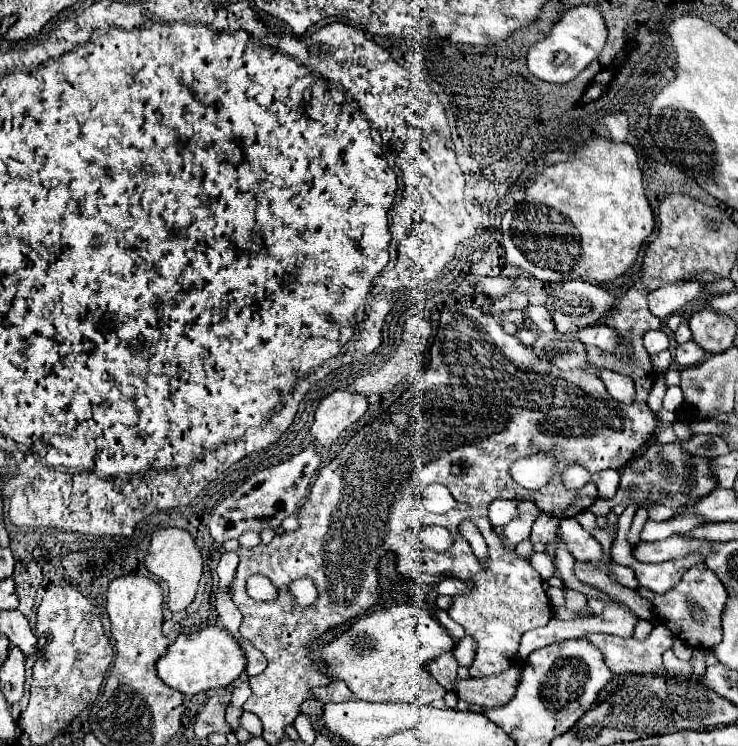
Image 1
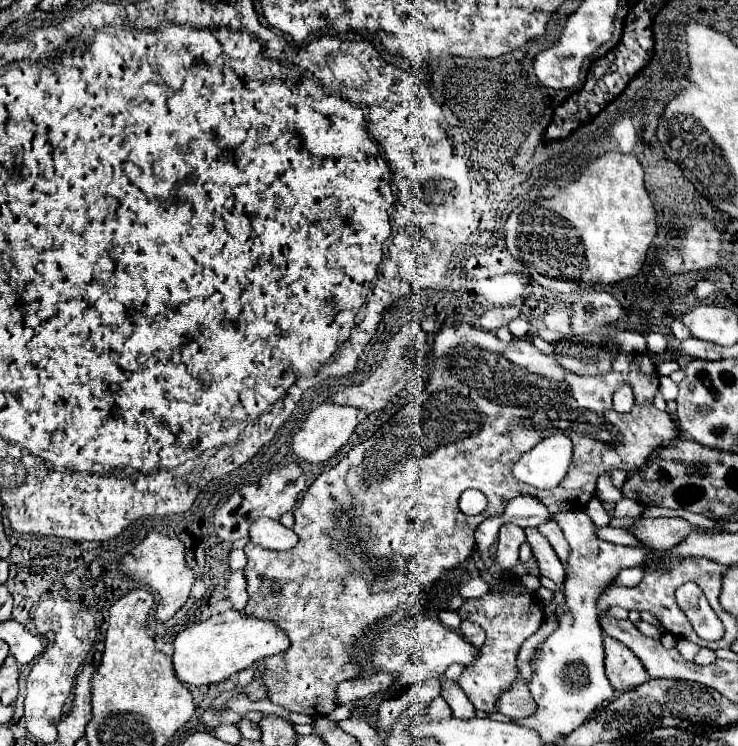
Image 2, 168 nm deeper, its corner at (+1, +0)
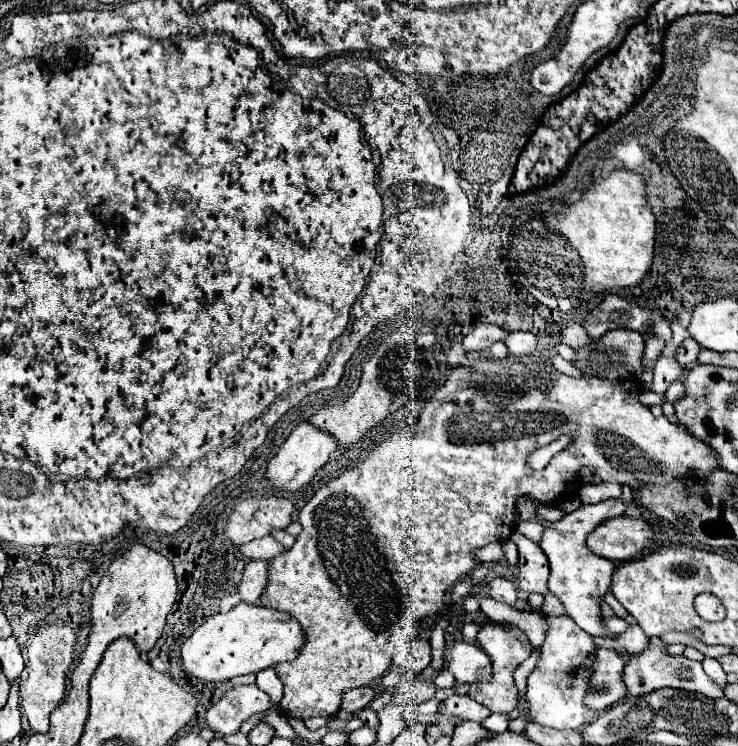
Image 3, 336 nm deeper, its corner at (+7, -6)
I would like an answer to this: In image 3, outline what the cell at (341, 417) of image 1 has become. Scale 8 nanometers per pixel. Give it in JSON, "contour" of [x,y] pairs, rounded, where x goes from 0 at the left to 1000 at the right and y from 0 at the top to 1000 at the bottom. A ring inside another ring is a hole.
{"contour":[[[408,567],[392,586],[389,591],[381,597],[378,607],[364,618],[362,623],[362,634],[359,642],[364,645],[364,650],[375,658],[392,658],[392,661],[402,661],[411,653],[416,653],[424,639],[430,637],[430,631],[446,618],[446,610],[457,602],[454,588],[449,588],[449,583],[432,578],[430,572],[421,572],[421,567]]]}

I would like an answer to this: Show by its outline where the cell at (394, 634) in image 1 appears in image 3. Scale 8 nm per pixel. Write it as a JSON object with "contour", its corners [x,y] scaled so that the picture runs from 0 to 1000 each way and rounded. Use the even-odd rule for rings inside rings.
{"contour":[[[619,859],[614,867],[606,867],[603,878],[608,881],[606,883],[606,897],[617,905],[619,916],[649,916],[649,913],[660,913],[665,908],[665,883],[663,883],[663,878],[641,862]]]}

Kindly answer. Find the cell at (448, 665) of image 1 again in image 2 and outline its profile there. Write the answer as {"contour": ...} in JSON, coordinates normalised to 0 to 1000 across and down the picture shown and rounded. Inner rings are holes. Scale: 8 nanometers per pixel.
{"contour":[[[603,910],[598,918],[598,934],[614,950],[614,961],[625,961],[625,964],[644,961],[644,950],[638,945],[638,940],[633,937],[633,932],[627,929],[627,924],[619,918],[619,913]]]}

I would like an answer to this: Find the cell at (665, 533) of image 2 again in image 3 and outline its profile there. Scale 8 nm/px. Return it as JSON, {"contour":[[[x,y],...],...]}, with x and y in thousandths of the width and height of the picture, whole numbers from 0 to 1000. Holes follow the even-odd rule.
{"contour":[[[839,690],[817,698],[795,717],[795,733],[828,752],[855,752],[882,728],[885,709],[871,696]]]}

